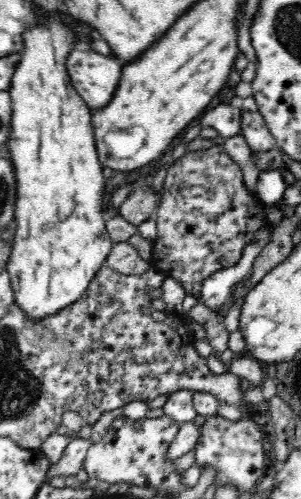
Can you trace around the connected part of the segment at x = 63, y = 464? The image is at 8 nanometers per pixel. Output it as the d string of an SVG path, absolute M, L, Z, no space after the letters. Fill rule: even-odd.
M91 436L70 439L58 462L51 464L46 482L50 482L53 477L58 477L58 475L76 475L82 469L88 448L92 447L93 443Z

